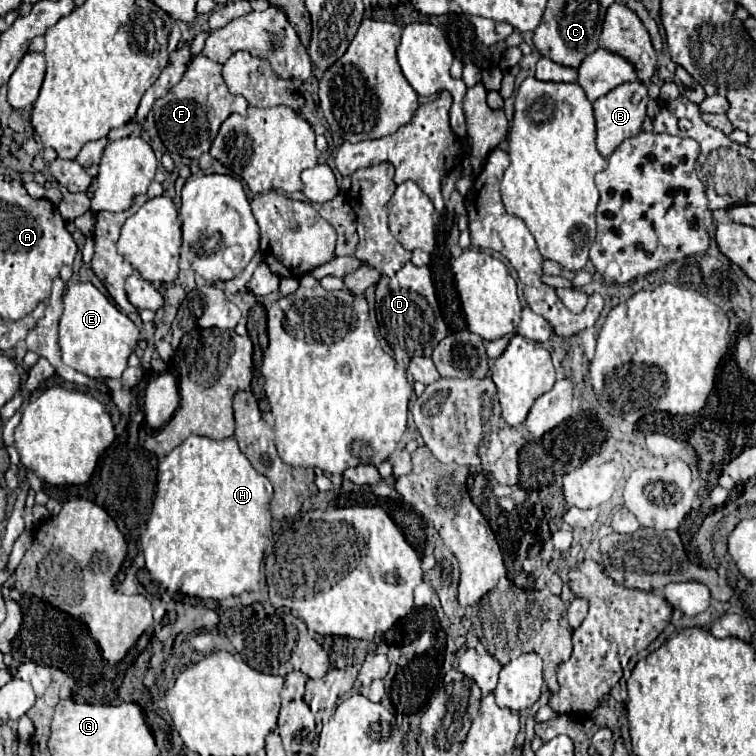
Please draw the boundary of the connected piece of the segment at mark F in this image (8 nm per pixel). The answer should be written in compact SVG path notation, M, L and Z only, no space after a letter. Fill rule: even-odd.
M199 54L191 60L185 76L179 84L175 84L167 96L157 98L153 104L153 116L159 130L159 138L167 146L171 154L199 158L209 152L213 138L219 132L219 126L229 114L247 114L247 100L243 96L235 96L227 90L227 84L221 76L221 64L209 60Z

